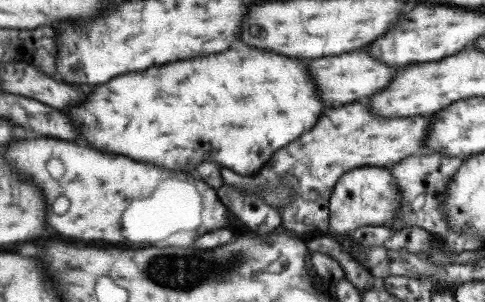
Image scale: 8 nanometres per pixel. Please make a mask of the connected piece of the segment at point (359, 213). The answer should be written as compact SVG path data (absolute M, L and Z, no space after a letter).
M387 167L351 169L339 176L328 197L328 227L335 235L345 235L365 225L388 227L393 220L400 223L399 200L398 187Z

